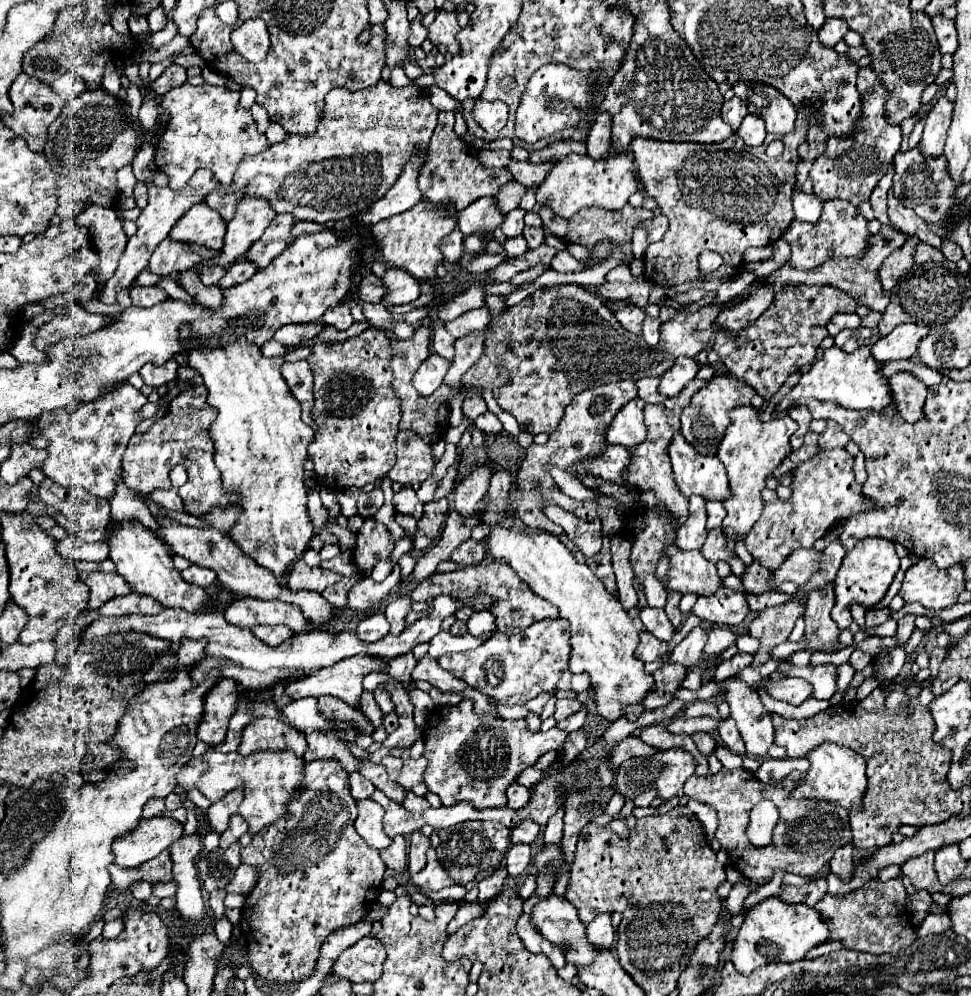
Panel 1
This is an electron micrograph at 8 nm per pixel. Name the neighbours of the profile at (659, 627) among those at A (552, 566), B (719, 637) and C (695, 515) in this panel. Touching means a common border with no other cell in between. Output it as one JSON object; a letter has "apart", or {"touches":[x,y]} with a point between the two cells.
{"A":{"touches":[642,622]},"B":"apart","C":"apart"}

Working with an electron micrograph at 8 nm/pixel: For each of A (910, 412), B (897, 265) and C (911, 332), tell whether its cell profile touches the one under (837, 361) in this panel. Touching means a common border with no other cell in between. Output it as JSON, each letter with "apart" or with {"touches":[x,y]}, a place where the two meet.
{"A":{"touches":[890,389]},"B":"apart","C":{"touches":[874,357]}}

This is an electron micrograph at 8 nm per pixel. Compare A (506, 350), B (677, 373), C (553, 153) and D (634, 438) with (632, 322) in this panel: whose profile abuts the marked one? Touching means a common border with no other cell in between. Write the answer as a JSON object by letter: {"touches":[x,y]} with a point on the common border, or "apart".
{"A":{"touches":[624,327]},"B":"apart","C":"apart","D":"apart"}

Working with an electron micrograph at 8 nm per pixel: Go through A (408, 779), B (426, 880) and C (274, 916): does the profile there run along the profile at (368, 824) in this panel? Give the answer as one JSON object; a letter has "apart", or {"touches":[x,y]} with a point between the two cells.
{"A":"apart","B":"apart","C":{"touches":[358,833]}}

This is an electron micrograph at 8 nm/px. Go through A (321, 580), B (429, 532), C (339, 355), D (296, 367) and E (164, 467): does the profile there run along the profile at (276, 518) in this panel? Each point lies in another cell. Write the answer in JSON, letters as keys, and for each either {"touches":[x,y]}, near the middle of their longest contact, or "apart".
{"A":{"touches":[291,565]},"B":"apart","C":{"touches":[308,446]},"D":{"touches":[294,397]},"E":{"touches":[219,471]}}

